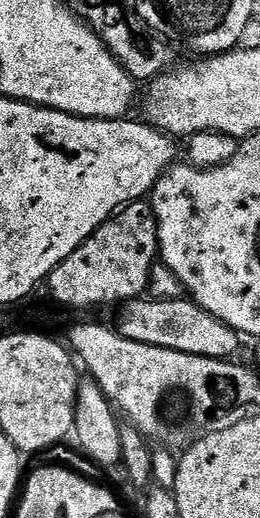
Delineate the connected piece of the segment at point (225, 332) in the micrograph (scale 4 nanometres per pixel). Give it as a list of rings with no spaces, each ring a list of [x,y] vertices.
[[[139,297],[131,299],[121,308],[116,330],[124,338],[149,346],[163,347],[165,350],[179,351],[182,354],[202,355],[205,358],[229,360],[244,342],[243,336],[226,323],[222,323],[212,313],[189,297],[177,299],[153,299]]]

